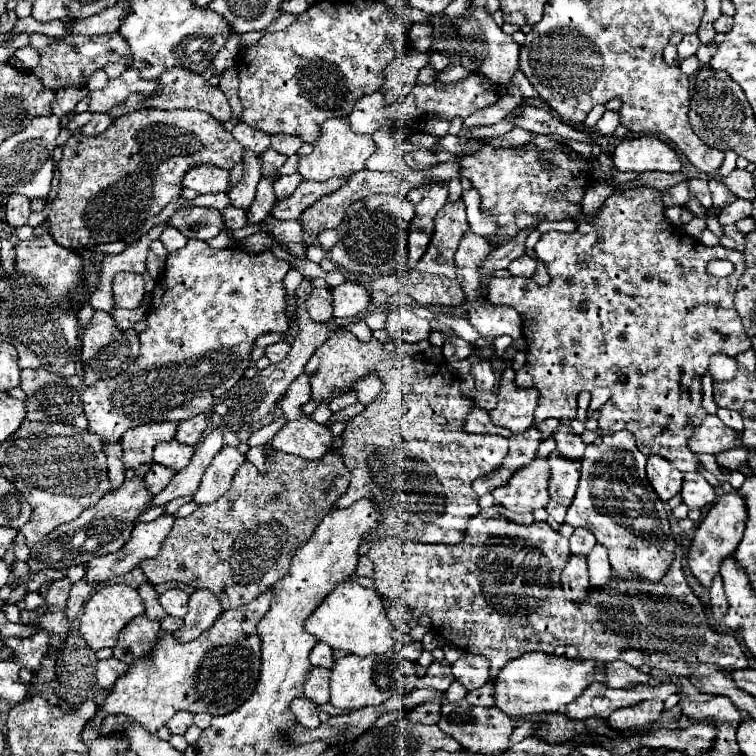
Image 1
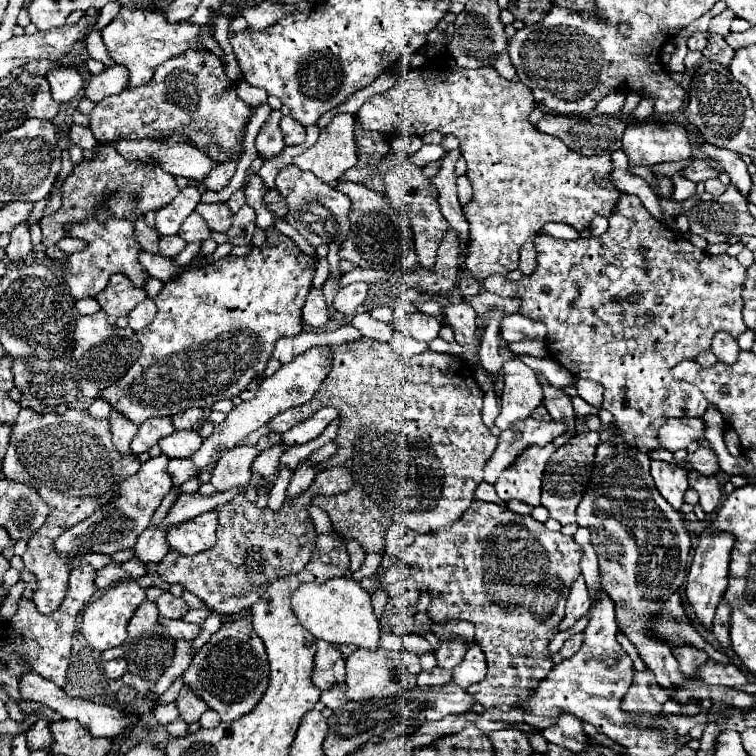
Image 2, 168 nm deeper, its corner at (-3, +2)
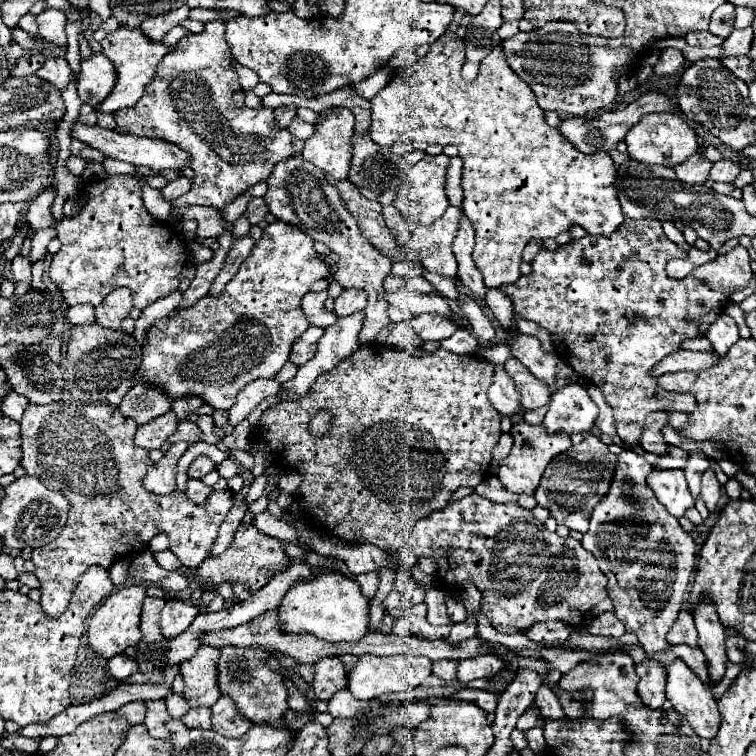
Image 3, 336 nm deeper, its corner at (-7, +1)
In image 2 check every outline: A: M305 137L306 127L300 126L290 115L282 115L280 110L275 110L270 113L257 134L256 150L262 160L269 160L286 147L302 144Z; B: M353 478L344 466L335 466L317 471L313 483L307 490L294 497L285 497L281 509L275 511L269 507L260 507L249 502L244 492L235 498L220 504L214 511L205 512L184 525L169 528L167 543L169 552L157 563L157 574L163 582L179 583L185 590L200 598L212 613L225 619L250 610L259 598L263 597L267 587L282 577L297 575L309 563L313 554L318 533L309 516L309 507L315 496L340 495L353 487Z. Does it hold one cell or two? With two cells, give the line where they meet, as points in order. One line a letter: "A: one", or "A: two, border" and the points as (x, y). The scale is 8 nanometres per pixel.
A: two, border (282, 115), (279, 127), (286, 146)
B: two, border (213, 511), (217, 522), (215, 541), (210, 547), (191, 554), (170, 549)

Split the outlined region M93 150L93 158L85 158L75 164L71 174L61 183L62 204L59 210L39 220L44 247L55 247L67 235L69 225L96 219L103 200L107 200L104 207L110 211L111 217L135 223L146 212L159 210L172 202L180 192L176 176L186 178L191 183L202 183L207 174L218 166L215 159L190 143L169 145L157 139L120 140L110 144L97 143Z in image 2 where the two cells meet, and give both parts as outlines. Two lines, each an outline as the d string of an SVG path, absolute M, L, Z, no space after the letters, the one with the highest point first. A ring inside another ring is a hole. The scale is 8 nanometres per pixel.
M141 139L120 140L114 146L119 154L130 161L154 159L166 173L186 178L191 183L202 183L207 174L218 166L215 159L190 143L169 145L157 139Z
M114 143L100 144L93 147L93 158L85 158L75 164L71 174L67 175L62 185L62 204L59 210L44 215L38 224L43 230L43 246L55 247L57 242L67 235L69 225L84 223L97 218L97 211L107 200L104 207L110 211L111 217L127 219L135 223L149 211L156 211L167 206L180 192L176 184L176 176L166 173L154 159L150 161L130 161L116 150Z

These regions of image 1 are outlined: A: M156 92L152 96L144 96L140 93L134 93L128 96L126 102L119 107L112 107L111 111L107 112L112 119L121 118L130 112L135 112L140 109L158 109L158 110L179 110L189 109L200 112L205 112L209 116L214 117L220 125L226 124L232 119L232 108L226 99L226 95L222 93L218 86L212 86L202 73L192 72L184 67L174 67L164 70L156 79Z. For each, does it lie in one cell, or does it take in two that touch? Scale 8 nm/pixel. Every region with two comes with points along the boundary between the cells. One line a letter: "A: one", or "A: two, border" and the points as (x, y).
A: one

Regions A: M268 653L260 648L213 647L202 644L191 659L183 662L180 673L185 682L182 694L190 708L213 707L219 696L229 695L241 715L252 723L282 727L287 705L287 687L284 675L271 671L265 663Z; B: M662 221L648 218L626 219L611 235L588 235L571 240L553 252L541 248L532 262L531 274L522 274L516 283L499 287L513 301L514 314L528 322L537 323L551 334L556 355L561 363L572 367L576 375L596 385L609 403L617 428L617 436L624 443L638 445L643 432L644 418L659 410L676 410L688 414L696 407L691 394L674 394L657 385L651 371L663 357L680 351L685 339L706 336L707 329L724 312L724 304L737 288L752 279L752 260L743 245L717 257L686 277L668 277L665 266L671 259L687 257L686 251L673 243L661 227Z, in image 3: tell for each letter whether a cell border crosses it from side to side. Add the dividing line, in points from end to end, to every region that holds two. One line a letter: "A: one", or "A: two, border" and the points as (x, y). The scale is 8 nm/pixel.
A: two, border (220, 648), (217, 662), (217, 683), (221, 693)
B: one

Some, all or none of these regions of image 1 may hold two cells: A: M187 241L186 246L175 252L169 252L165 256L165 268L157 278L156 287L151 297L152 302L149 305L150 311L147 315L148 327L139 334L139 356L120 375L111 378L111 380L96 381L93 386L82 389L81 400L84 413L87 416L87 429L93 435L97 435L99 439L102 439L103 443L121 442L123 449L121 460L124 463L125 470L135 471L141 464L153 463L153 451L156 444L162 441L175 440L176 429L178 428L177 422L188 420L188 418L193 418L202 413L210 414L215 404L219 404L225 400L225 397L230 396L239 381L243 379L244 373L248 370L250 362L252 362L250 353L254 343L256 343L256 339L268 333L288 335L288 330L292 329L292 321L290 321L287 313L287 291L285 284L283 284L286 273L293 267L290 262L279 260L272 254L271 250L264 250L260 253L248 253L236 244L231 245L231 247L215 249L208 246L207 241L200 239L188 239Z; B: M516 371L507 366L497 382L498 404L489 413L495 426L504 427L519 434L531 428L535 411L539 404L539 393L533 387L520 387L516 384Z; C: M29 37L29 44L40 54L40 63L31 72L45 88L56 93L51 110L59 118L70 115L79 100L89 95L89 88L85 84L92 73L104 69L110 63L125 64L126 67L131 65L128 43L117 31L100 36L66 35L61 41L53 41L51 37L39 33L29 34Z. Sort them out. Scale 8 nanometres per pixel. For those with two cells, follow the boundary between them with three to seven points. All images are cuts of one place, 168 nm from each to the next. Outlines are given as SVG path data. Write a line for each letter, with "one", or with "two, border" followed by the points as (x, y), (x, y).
A: two, border (176, 422), (169, 420), (141, 423), (130, 427), (121, 436), (119, 441)
B: one
C: two, border (84, 87), (66, 86), (61, 87), (55, 92)

